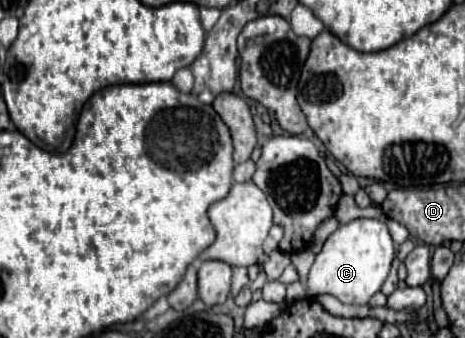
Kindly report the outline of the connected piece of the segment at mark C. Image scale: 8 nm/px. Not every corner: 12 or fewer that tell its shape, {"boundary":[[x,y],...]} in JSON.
{"boundary":[[361,217],[327,237],[307,295],[365,305],[387,279],[395,243]]}

